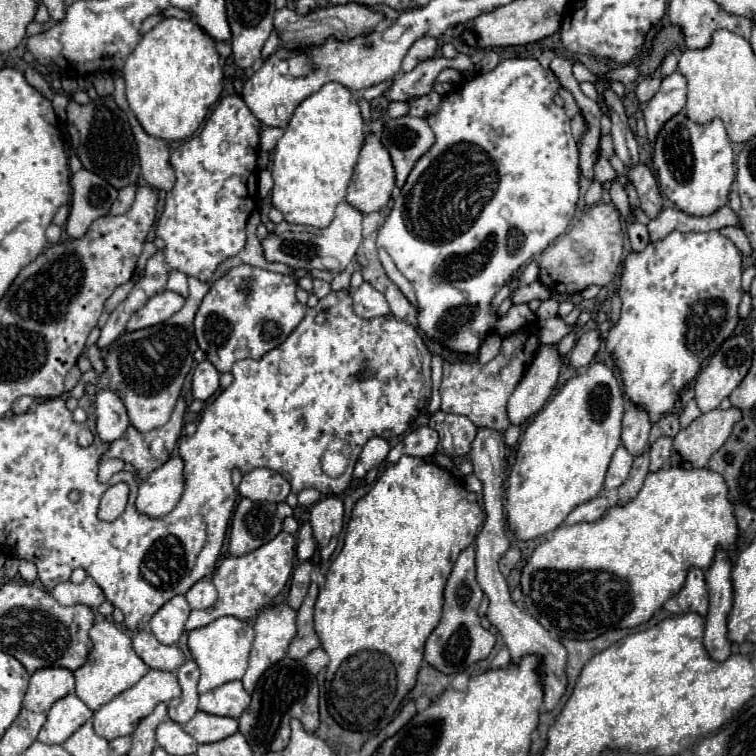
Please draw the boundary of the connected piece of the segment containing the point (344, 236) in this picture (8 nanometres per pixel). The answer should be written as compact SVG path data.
M340 202L336 206L336 214L330 226L318 230L310 226L294 226L286 220L280 222L268 238L262 240L264 256L268 262L282 262L290 268L306 268L306 270L330 270L332 274L340 274L356 256L356 250L362 242L362 218L364 214L358 212L348 202Z

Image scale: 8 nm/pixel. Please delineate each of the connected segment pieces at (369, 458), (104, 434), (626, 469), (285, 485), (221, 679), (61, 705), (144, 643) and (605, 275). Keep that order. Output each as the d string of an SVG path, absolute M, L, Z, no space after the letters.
M380 436L370 438L370 440L364 444L364 448L362 448L360 456L358 456L358 462L356 462L356 466L354 466L354 478L364 478L370 468L378 466L378 464L388 456L388 452L390 452L388 440L380 438Z
M100 390L96 396L96 430L104 442L114 442L130 426L126 406L116 392Z
M618 446L618 450L614 452L612 456L612 462L610 462L610 468L606 472L606 488L618 488L626 482L628 474L630 474L630 468L632 468L632 462L634 458L626 452L624 446Z
M256 468L250 474L242 476L238 492L254 502L266 500L266 502L284 502L286 496L290 494L290 482L268 468Z
M222 616L208 626L196 628L188 636L188 648L198 662L200 668L200 682L198 682L198 692L210 692L226 682L240 680L246 672L248 666L248 652L254 640L254 628L250 622L238 620L234 616Z
M64 696L48 710L48 720L42 726L38 740L44 744L64 744L84 722L92 718L92 710L76 696Z
M140 630L132 638L134 652L156 670L176 670L184 664L184 652L178 646L164 646L150 630Z
M596 204L572 226L570 232L560 236L554 244L550 244L538 258L540 266L540 282L548 286L552 292L574 294L582 292L590 284L604 286L608 284L620 262L622 262L622 226L620 214L610 204Z

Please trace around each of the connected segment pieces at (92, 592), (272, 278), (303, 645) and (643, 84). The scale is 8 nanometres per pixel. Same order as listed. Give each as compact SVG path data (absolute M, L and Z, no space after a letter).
M88 576L82 584L72 584L72 582L62 582L52 590L52 596L62 604L62 606L72 606L72 604L84 604L92 610L96 610L106 598L102 588Z
M246 264L228 270L218 282L214 282L196 312L194 330L198 346L218 372L230 372L232 364L242 358L258 360L288 338L308 310L298 304L294 292L294 278Z
M310 584L310 590L298 610L298 618L296 618L296 636L288 648L288 656L298 660L304 658L308 652L312 652L314 648L320 646L320 640L314 632L314 622L312 622L312 612L314 612L314 602L318 596L318 584Z
M658 78L640 80L640 84L636 88L636 96L638 96L640 104L646 104L650 100L650 96L654 96L654 92L658 92L658 88L660 88L660 80Z

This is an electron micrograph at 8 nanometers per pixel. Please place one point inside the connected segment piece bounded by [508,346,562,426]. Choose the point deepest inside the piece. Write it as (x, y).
(535, 388)

